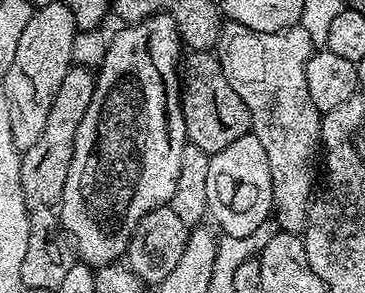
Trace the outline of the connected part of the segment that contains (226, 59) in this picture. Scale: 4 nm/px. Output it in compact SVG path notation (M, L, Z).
M224 22L217 54L219 64L241 101L249 109L250 134L261 141L269 157L269 177L273 177L273 217L281 231L302 232L307 225L307 210L316 190L315 163L321 159L321 125L317 105L309 98L305 85L305 65L313 53L309 33L300 25L288 31L257 33L245 25Z

